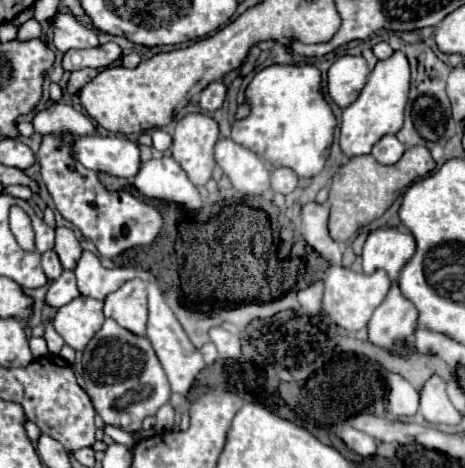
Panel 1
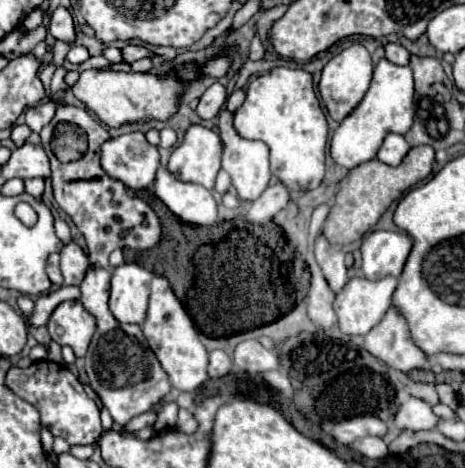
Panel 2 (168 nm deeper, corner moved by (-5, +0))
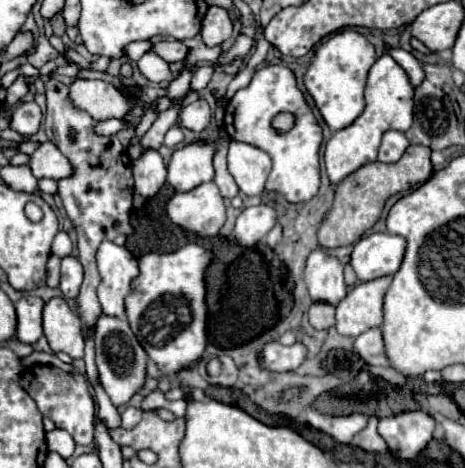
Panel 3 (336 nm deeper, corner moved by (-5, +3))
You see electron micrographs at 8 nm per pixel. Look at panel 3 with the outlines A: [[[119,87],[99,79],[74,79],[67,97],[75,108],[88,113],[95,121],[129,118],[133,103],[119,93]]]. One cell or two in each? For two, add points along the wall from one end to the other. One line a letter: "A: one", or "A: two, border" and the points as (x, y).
A: one

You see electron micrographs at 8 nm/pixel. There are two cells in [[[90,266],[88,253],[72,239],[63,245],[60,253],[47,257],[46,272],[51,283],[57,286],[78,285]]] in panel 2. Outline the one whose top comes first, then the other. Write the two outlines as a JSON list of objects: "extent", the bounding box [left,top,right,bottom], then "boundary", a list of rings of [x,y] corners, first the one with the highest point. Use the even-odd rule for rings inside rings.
[{"extent":[60,239,90,285],"boundary":[[[72,239],[60,250],[60,269],[64,285],[78,285],[90,266],[88,253]]]},{"extent":[46,253,64,286],"boundary":[[[60,253],[50,254],[47,257],[46,272],[51,283],[57,286],[64,285],[64,279],[60,269]]]}]

